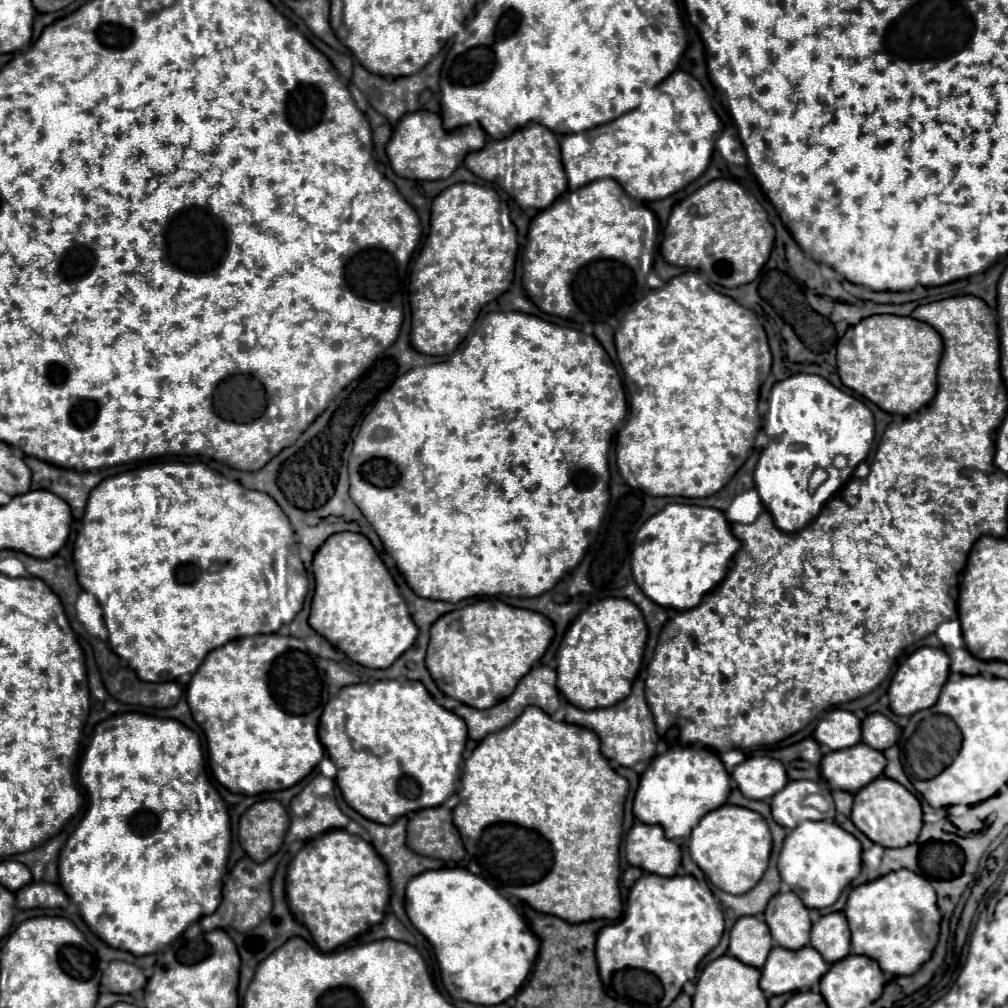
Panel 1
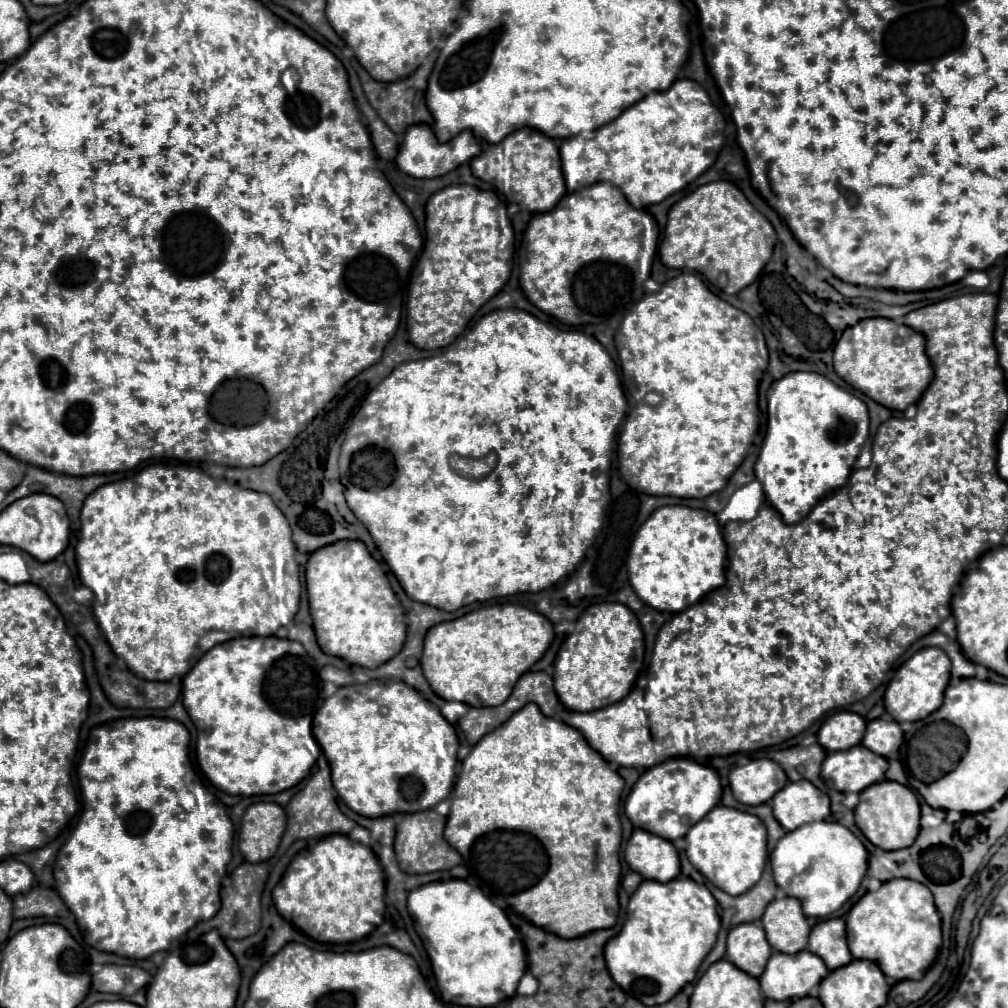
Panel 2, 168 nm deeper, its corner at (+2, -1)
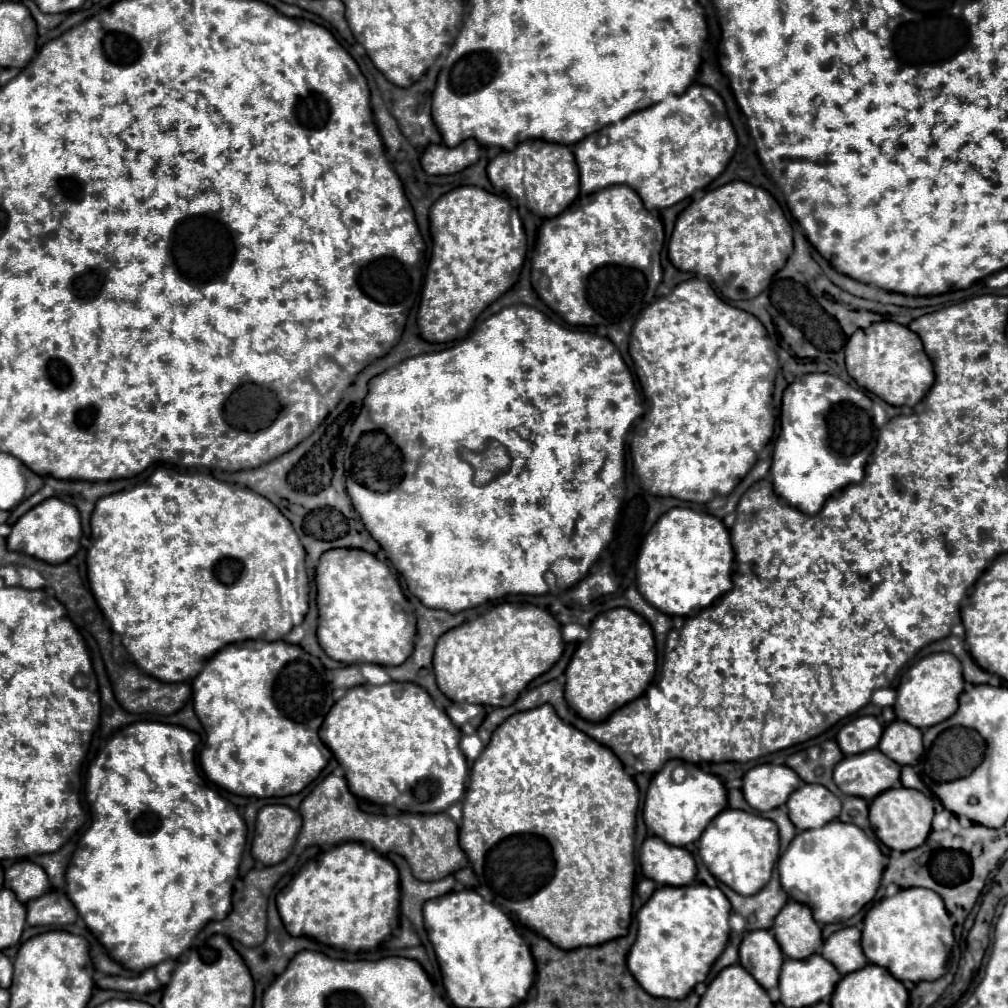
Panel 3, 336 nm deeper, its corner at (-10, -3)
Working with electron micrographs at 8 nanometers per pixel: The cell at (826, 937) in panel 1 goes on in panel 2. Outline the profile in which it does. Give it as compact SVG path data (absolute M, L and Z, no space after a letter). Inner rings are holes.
M827 919L819 921L809 937L809 951L819 955L827 969L839 969L847 965L853 957L847 949L845 939L845 921L843 919Z

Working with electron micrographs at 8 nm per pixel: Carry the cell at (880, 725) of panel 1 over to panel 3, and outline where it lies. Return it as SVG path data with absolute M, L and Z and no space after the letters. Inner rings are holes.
M893 721L885 727L879 741L879 751L899 765L915 765L923 753L921 731L905 721Z

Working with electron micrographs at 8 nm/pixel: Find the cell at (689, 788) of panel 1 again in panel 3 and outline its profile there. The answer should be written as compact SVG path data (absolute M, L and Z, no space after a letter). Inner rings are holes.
M673 759L673 761L667 761L665 767L651 779L651 785L643 803L643 821L647 829L657 837L661 837L663 841L677 847L685 847L697 841L703 829L707 827L707 823L725 807L727 807L727 791L717 775L705 773L697 765L689 765ZM677 765L683 765L687 769L687 779L683 783L675 783L671 779L671 771Z

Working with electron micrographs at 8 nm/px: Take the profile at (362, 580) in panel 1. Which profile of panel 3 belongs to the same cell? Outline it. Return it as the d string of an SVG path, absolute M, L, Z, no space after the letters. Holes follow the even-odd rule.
M331 549L317 565L319 645L341 663L401 665L413 653L415 615L391 569L375 555L359 549Z

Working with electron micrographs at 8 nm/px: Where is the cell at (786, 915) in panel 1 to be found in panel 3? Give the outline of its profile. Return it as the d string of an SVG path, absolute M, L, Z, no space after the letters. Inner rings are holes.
M789 901L779 911L773 933L781 951L791 959L807 959L823 945L821 927L815 923L811 909L797 901Z

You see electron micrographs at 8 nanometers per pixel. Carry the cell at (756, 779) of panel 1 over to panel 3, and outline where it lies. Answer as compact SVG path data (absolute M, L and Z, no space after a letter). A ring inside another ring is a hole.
M763 763L753 767L743 777L745 801L757 811L771 811L781 807L791 791L801 785L799 775L785 765Z

